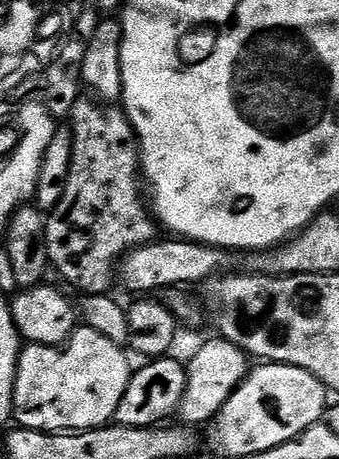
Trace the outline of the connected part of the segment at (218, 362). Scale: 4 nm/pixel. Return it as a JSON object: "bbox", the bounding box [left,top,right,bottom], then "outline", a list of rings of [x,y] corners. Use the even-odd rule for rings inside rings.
{"bbox":[177,336,248,427],"outline":[[[215,336],[215,341],[206,341],[186,365],[186,390],[178,407],[177,420],[183,425],[202,427],[213,421],[224,403],[236,391],[248,372],[248,354],[239,345],[233,345],[225,337]],[[203,424],[203,425],[202,425]]]}

